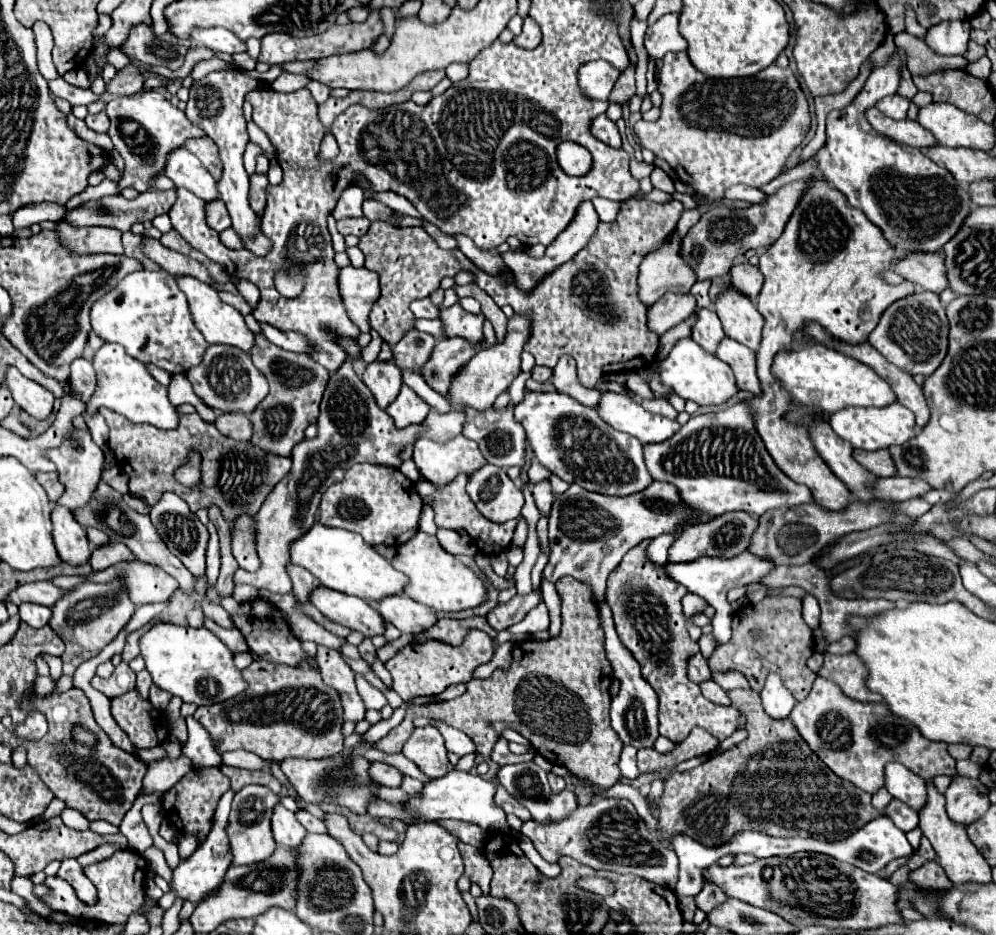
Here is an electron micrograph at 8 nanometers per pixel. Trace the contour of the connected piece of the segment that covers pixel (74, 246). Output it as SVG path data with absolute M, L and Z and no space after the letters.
M66 219L56 221L56 235L60 243L74 255L94 255L94 253L114 253L122 255L122 233L110 227L76 227Z

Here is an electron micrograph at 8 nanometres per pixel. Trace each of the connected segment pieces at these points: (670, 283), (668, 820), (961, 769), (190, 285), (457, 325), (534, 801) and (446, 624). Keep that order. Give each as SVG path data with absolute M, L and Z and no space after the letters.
M670 235L660 249L648 253L640 265L638 277L638 295L640 301L650 307L664 293L690 293L690 287L696 283L692 269L678 255L680 237Z
M734 689L728 691L728 697L746 715L748 737L692 771L674 771L666 779L662 833L668 841L670 833L680 831L704 845L720 845L738 829L762 831L772 837L840 841L880 817L870 803L870 793L834 775L798 737L788 719L776 721L764 713L758 692Z
M966 759L966 761L958 761L958 763L956 763L956 771L958 771L958 775L962 775L962 777L978 779L978 775L980 775L980 765L978 765L978 763L972 763L970 759Z
M176 275L176 283L180 287L180 291L186 295L188 299L188 307L192 313L192 321L196 325L196 329L204 335L204 339L212 345L212 343L224 343L224 345L234 345L238 349L250 351L252 349L252 341L254 341L254 333L246 327L244 317L230 307L228 303L222 303L216 289L196 277L184 277L184 275Z
M460 303L448 307L442 311L442 321L444 321L444 327L446 327L446 335L460 335L460 337L466 337L470 343L476 343L482 339L482 323L484 323L484 317L482 313L474 315L474 313L468 313Z
M518 763L518 765L504 765L500 767L498 771L498 779L500 783L506 787L506 791L516 797L532 815L534 821L538 823L556 823L556 821L562 821L564 817L568 817L570 813L574 813L580 803L578 803L578 797L572 789L564 789L560 793L554 793L548 785L548 779L546 779L546 773L544 771L538 771L534 773L534 763Z
M440 617L432 627L428 627L424 631L426 637L430 639L442 639L448 643L462 643L462 637L466 635L468 627L478 627L484 629L490 637L496 635L496 631L490 629L490 625L486 623L486 617L468 617L468 619L450 619L450 617Z

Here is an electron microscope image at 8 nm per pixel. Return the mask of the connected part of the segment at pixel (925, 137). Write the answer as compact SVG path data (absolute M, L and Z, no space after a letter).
M876 107L866 109L864 115L866 115L868 123L880 135L886 135L900 145L910 145L910 147L932 147L932 145L936 145L934 137L930 137L930 131L924 131L924 127L912 119L896 121L896 119L890 119L884 113L880 113Z

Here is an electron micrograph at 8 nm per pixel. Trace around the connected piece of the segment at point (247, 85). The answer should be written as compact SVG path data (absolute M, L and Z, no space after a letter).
M218 71L210 73L204 79L196 81L190 87L190 99L186 107L186 117L198 125L220 149L220 159L222 159L222 177L216 183L218 193L224 199L230 217L232 217L232 227L242 235L244 247L254 251L256 255L266 255L270 251L270 241L262 235L258 223L256 223L256 213L248 205L248 173L242 165L242 155L248 145L248 133L246 133L246 119L242 115L242 103L244 95L248 91L260 89L262 85L246 75L240 75L236 71Z

